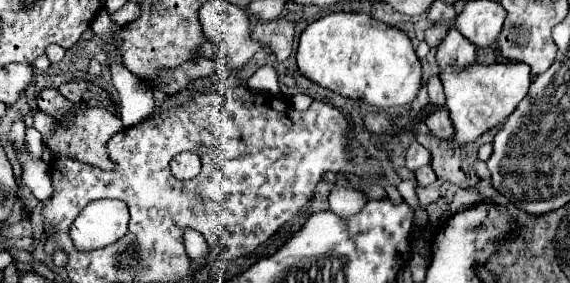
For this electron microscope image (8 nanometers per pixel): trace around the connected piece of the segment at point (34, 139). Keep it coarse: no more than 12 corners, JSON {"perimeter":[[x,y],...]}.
{"perimeter":[[26,129],[26,145],[34,157],[42,155],[42,135]]}

